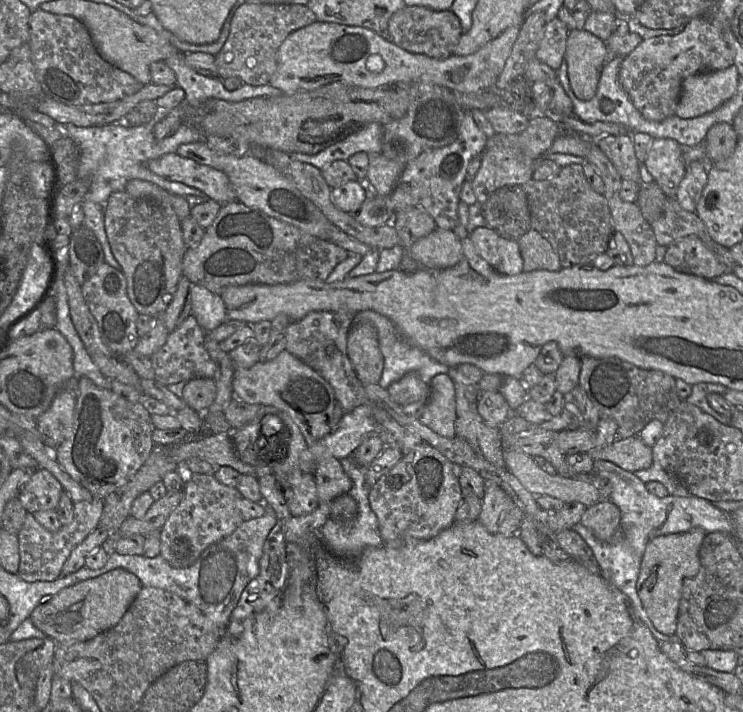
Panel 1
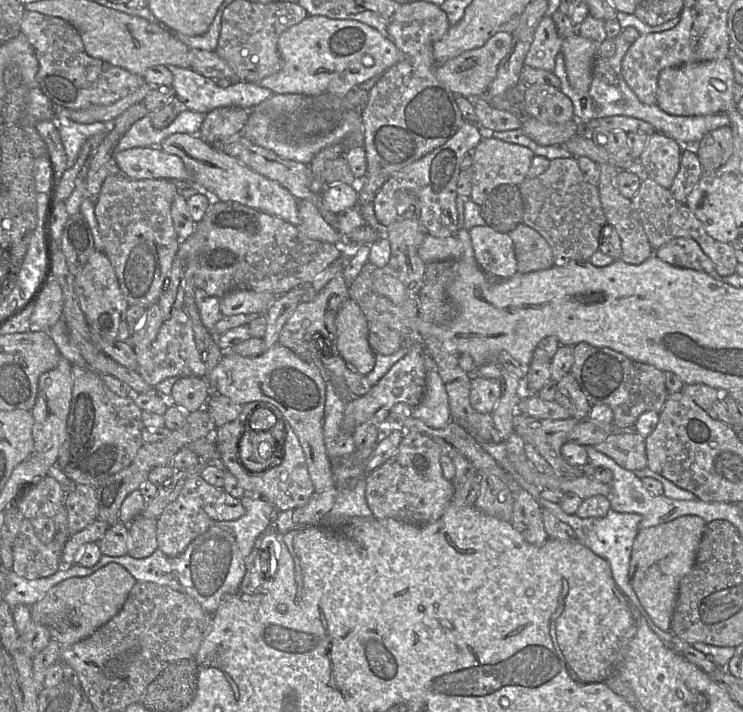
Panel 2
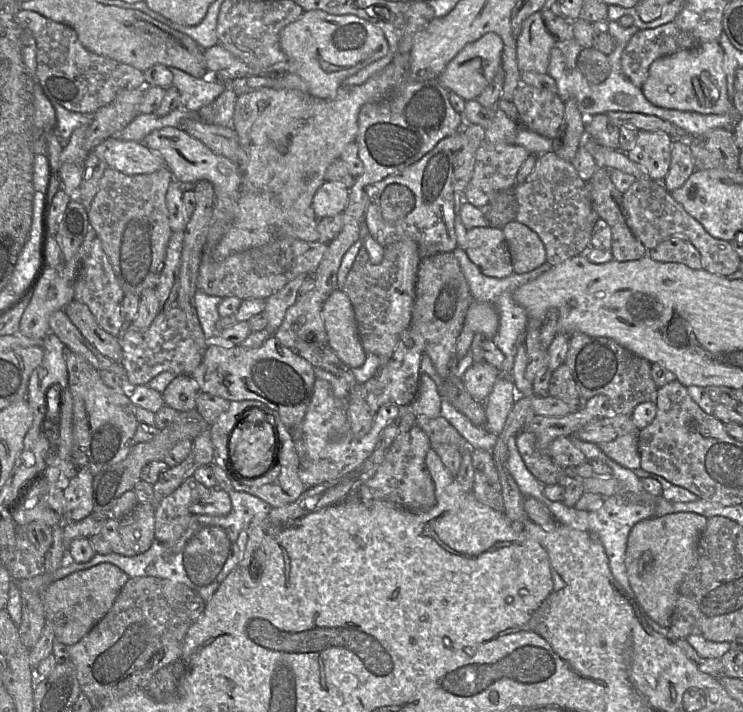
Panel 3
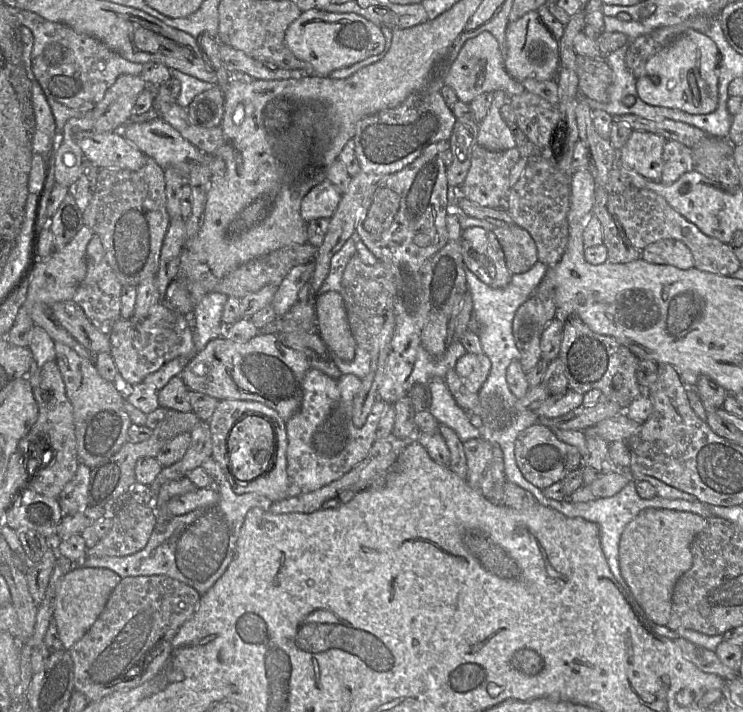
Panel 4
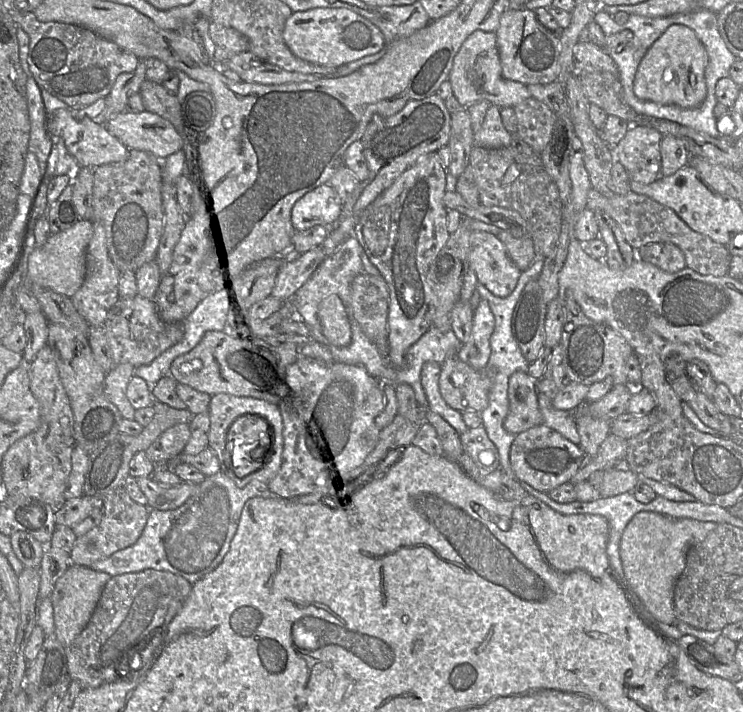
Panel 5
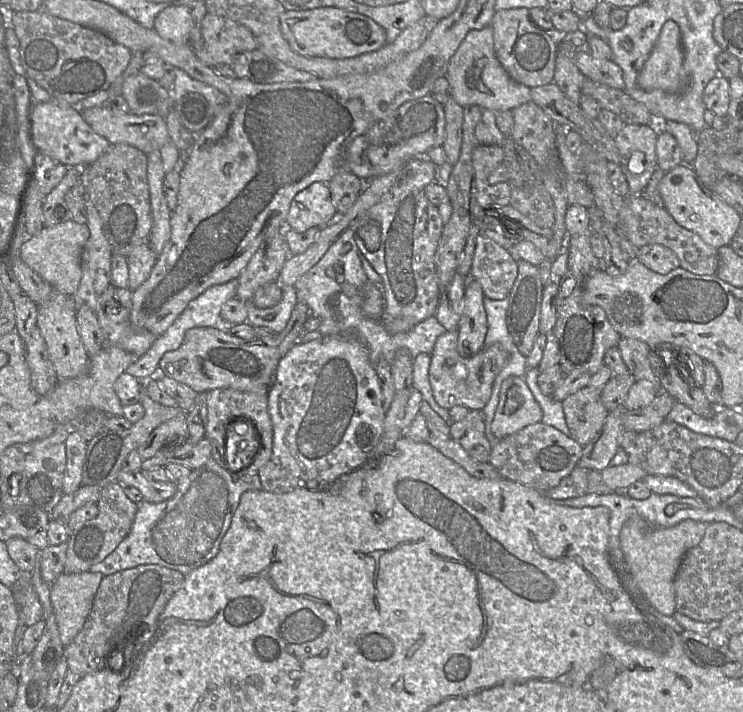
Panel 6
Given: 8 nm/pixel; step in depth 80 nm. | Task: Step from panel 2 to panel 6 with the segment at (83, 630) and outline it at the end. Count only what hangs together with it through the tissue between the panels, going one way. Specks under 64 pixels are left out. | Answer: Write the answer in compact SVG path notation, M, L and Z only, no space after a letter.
M62 573L50 585L50 600L65 648L82 629L102 579L101 573Z

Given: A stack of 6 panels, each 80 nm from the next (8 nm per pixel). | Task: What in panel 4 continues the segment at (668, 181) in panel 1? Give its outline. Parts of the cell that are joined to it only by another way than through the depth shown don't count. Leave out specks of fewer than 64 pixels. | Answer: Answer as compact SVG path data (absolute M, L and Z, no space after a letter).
M633 130L626 144L618 151L618 163L651 181L659 182L663 172L663 150L666 141L662 135Z

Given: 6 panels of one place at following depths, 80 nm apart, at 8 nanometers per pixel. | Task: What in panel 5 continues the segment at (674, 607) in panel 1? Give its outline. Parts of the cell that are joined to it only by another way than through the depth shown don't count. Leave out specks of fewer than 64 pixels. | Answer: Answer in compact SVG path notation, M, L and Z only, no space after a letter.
M642 511L632 517L626 525L620 540L620 558L624 567L624 581L619 581L624 587L630 601L637 607L643 607L656 620L673 624L676 621L674 613L674 588L686 565L686 555L689 548L699 542L716 528L715 522L704 522L692 518L673 519L663 514Z

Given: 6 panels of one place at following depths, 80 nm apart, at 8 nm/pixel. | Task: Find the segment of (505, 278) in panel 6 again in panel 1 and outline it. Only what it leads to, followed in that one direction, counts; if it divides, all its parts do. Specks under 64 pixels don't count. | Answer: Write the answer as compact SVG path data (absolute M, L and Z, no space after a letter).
M487 226L475 228L468 237L477 253L498 273L511 276L523 271L517 241L505 239Z

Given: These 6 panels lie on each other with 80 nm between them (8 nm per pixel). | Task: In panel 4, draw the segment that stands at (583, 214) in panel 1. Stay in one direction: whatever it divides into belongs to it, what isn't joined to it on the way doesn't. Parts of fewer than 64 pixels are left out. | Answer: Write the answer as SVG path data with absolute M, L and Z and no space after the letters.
M544 157L529 159L519 181L510 190L508 212L515 224L530 233L536 243L539 260L548 266L558 264L567 249L570 197L571 176Z

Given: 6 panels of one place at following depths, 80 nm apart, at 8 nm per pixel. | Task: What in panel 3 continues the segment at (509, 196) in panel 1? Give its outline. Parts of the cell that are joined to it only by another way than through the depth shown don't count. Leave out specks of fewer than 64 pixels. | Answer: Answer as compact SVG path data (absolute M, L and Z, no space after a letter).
M516 187L500 190L486 205L479 208L491 227L502 229L516 219L518 209Z

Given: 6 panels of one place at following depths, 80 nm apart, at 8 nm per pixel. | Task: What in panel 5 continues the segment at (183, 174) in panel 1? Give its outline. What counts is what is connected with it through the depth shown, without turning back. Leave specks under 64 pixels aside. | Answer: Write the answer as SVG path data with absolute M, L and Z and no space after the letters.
M58 109L48 115L47 130L53 139L62 139L79 166L95 168L126 160L129 148L110 134L104 124L90 118L76 118L71 109Z

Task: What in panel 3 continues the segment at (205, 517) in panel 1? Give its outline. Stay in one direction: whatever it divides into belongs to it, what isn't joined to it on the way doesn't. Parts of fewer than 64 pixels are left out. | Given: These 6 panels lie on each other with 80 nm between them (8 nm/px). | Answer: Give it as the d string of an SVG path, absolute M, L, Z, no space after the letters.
M189 477L166 496L155 507L155 539L162 543L176 542L191 520L191 506L208 498L211 490L194 477Z

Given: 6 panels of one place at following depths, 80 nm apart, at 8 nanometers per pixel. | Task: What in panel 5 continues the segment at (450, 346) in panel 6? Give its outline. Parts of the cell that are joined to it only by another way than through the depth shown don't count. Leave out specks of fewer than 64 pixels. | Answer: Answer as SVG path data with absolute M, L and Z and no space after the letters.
M451 355L441 365L439 389L445 402L453 409L466 408L481 412L488 404L491 378L486 369L477 370Z

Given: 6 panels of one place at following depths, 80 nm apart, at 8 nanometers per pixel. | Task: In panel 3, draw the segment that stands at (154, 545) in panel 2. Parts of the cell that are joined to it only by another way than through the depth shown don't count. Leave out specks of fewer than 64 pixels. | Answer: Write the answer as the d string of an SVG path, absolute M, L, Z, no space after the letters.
M138 503L133 511L119 520L118 544L113 553L136 556L146 552L155 540L155 507Z

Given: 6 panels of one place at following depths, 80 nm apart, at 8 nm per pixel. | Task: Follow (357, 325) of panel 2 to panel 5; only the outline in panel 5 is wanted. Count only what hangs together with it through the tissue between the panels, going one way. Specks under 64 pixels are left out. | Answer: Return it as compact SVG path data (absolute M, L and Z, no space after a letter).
M338 294L325 297L319 306L319 319L325 335L338 346L351 342L351 324L347 309Z

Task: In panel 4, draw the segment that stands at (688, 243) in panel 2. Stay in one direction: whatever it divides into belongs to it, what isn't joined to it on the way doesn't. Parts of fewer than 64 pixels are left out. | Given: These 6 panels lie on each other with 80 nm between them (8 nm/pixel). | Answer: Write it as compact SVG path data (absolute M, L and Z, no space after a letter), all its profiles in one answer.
M663 239L641 251L641 258L649 263L671 265L687 270L694 267L694 258L689 248L681 241Z

